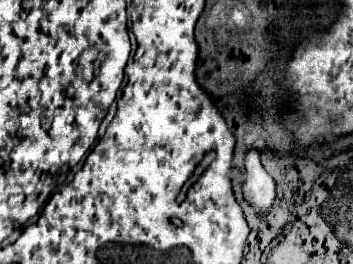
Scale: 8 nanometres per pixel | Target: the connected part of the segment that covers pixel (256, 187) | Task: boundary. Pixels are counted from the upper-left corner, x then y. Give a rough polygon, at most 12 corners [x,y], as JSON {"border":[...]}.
{"border":[[263,149],[245,155],[245,199],[259,211],[271,209],[275,181],[263,169]]}

